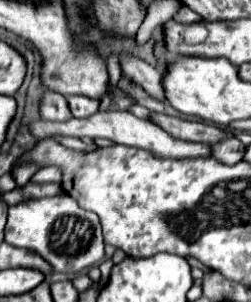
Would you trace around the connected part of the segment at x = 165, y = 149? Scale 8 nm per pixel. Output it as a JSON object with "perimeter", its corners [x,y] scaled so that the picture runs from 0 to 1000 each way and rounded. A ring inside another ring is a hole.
{"perimeter":[[[390,368],[359,387],[335,394],[279,394],[255,407],[207,407],[207,401],[135,401],[120,407],[120,434],[151,454],[151,460],[183,460],[199,447],[271,447],[271,454],[422,454],[454,474],[478,480],[510,480],[510,487],[558,487],[558,493],[590,493],[629,520],[829,520],[837,513],[837,480],[813,474],[757,474],[757,467],[717,467],[677,454],[661,434],[645,434],[629,414],[598,407],[590,394],[550,394],[518,374],[486,374],[486,368]]]}

